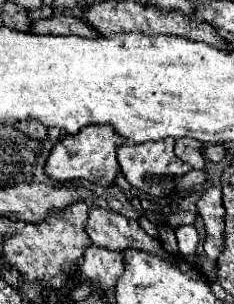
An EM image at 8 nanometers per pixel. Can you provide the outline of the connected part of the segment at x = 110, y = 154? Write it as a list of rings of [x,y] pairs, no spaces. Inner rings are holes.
[[[90,125],[80,129],[76,135],[68,135],[66,139],[58,141],[52,149],[52,153],[46,159],[44,171],[46,175],[56,183],[66,183],[72,179],[86,179],[96,185],[112,185],[114,177],[118,173],[118,159],[116,159],[116,147],[124,143],[124,137],[120,137],[110,125]]]

